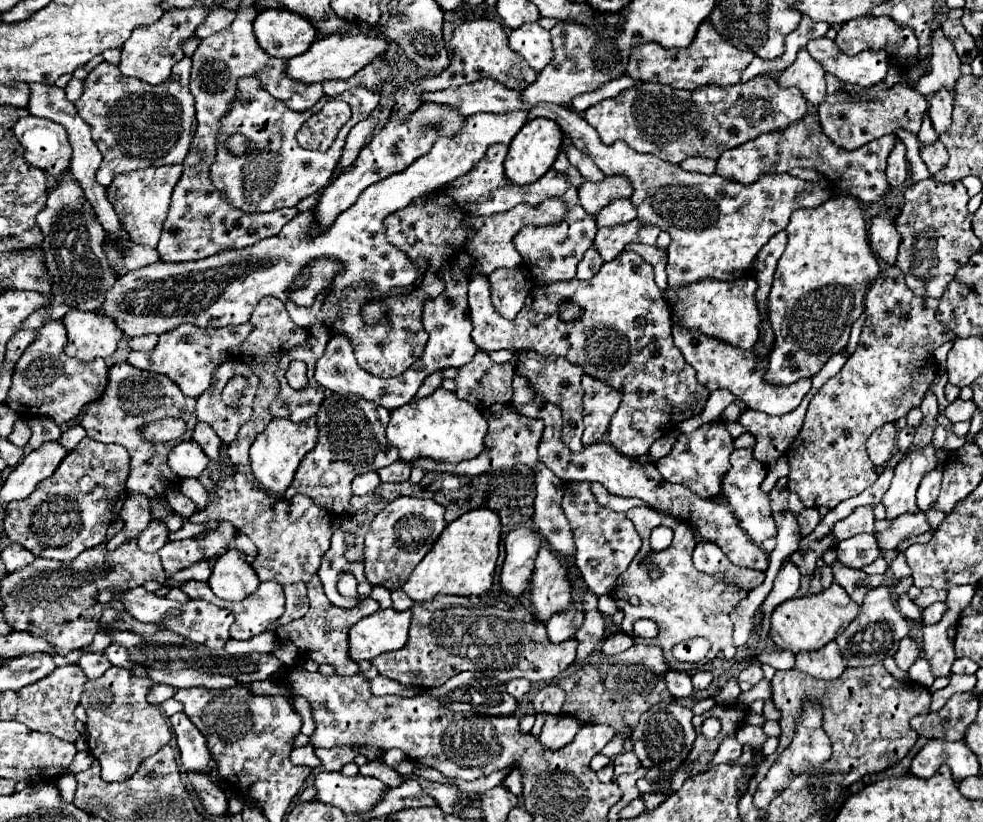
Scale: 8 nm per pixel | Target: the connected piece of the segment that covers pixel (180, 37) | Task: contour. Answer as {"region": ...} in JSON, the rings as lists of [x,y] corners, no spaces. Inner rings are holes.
{"region":[[[191,7],[191,9],[169,9],[157,23],[149,27],[137,27],[133,29],[131,37],[125,41],[121,49],[121,63],[119,69],[125,77],[135,77],[139,81],[159,85],[171,75],[171,67],[183,59],[181,43],[189,39],[197,25],[207,17],[209,9],[207,7]]]}

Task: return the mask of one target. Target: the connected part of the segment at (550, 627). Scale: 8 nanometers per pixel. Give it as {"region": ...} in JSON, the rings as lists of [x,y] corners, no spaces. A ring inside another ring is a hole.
{"region":[[[565,609],[565,613],[555,613],[547,623],[547,633],[553,643],[561,643],[575,635],[575,609]]]}

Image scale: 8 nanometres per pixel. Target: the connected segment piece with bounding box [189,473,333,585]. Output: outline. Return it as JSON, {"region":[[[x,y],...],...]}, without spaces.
{"region":[[[245,473],[219,477],[213,489],[213,501],[189,518],[194,523],[229,521],[239,533],[247,535],[259,549],[259,561],[253,561],[259,581],[277,581],[281,585],[309,581],[331,543],[331,515],[305,495],[291,501],[271,497]]]}

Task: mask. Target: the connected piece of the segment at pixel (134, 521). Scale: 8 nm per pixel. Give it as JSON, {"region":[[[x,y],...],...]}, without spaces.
{"region":[[[129,495],[123,505],[121,517],[125,519],[125,529],[107,543],[107,549],[117,549],[121,543],[125,543],[131,537],[137,537],[143,529],[147,529],[151,521],[149,499],[145,495]]]}

